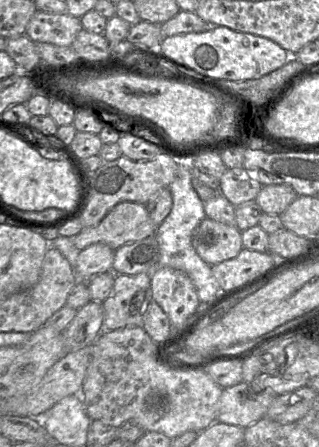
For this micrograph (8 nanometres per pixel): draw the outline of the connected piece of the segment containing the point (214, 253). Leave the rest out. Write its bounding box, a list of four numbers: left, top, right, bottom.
[192,218,243,266]

